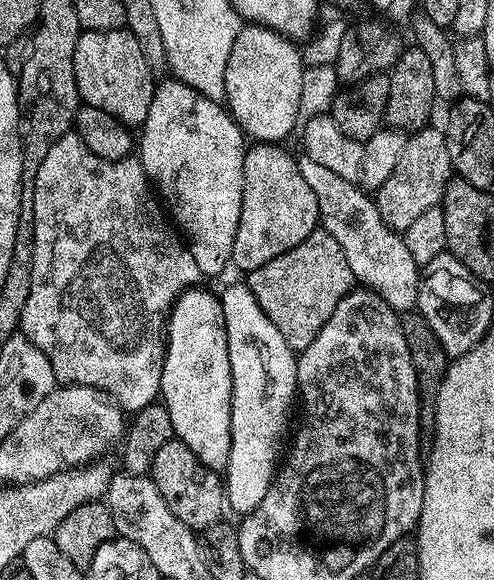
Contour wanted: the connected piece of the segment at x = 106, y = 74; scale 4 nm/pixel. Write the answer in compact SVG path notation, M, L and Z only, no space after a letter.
M127 29L118 31L85 31L81 30L78 45L74 45L74 77L78 85L81 100L94 109L102 109L110 113L110 117L118 117L129 129L139 128L150 113L150 101L154 90L154 72L148 67L146 57L142 57L142 45Z

